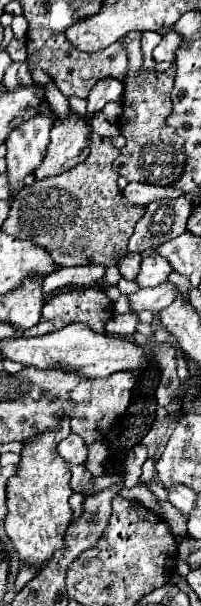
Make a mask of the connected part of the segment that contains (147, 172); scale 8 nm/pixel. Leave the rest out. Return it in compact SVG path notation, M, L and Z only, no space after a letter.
M131 31L125 39L129 55L129 79L125 79L123 91L123 115L119 117L121 135L127 139L127 145L121 149L121 155L115 159L113 169L123 175L127 181L139 181L147 185L173 185L181 179L185 169L185 151L183 139L167 125L167 117L173 111L171 89L175 81L175 67L165 73L145 71L141 55L141 35L143 31Z

